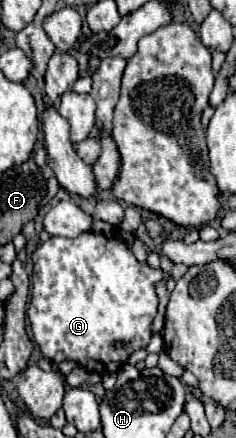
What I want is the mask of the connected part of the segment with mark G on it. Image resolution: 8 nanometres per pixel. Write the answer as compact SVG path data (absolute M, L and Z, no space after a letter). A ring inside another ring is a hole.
M86 231L74 239L68 237L50 237L48 241L42 241L36 251L32 253L32 261L34 261L34 277L32 277L32 293L30 293L30 307L28 307L28 319L30 319L30 327L32 327L32 335L36 345L40 347L40 353L50 359L52 363L62 363L62 361L72 361L80 367L84 367L86 371L96 371L96 373L116 373L130 357L130 353L134 353L136 349L144 349L152 337L150 333L150 325L154 315L158 313L158 295L156 295L156 281L162 279L162 269L152 269L148 263L138 263L138 259L134 257L134 253L130 251L130 247L118 239L116 235L104 235L104 233L94 233L94 231ZM114 341L128 341L128 347L122 349L114 349L112 343Z

